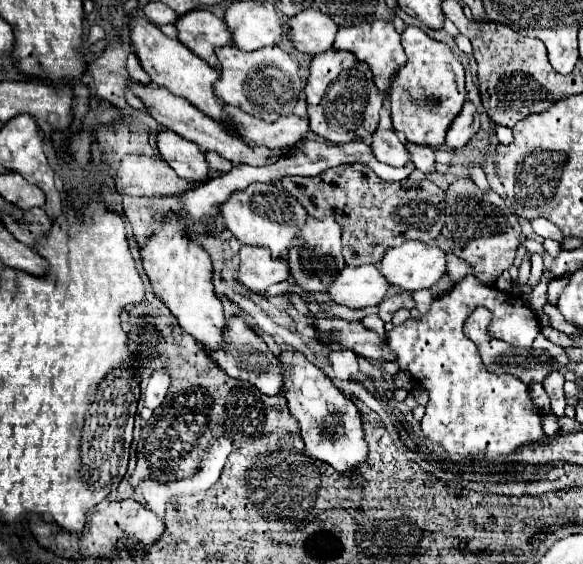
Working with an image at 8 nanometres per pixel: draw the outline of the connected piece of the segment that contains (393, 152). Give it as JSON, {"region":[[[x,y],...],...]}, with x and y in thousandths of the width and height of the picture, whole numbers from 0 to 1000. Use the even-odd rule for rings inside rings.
{"region":[[[648,232],[635,257],[638,257],[645,282],[655,289],[666,289],[672,296],[693,296],[707,289],[693,254],[679,243],[676,232]]]}

